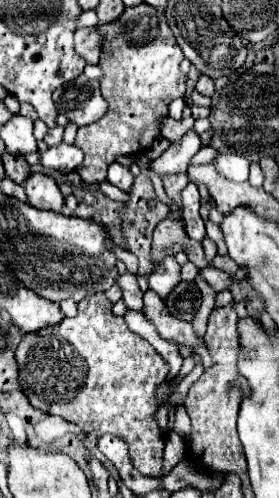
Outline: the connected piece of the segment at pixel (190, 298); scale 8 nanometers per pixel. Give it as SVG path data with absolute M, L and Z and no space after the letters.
M180 282L168 296L168 312L182 320L192 320L200 308L200 290L194 282Z

